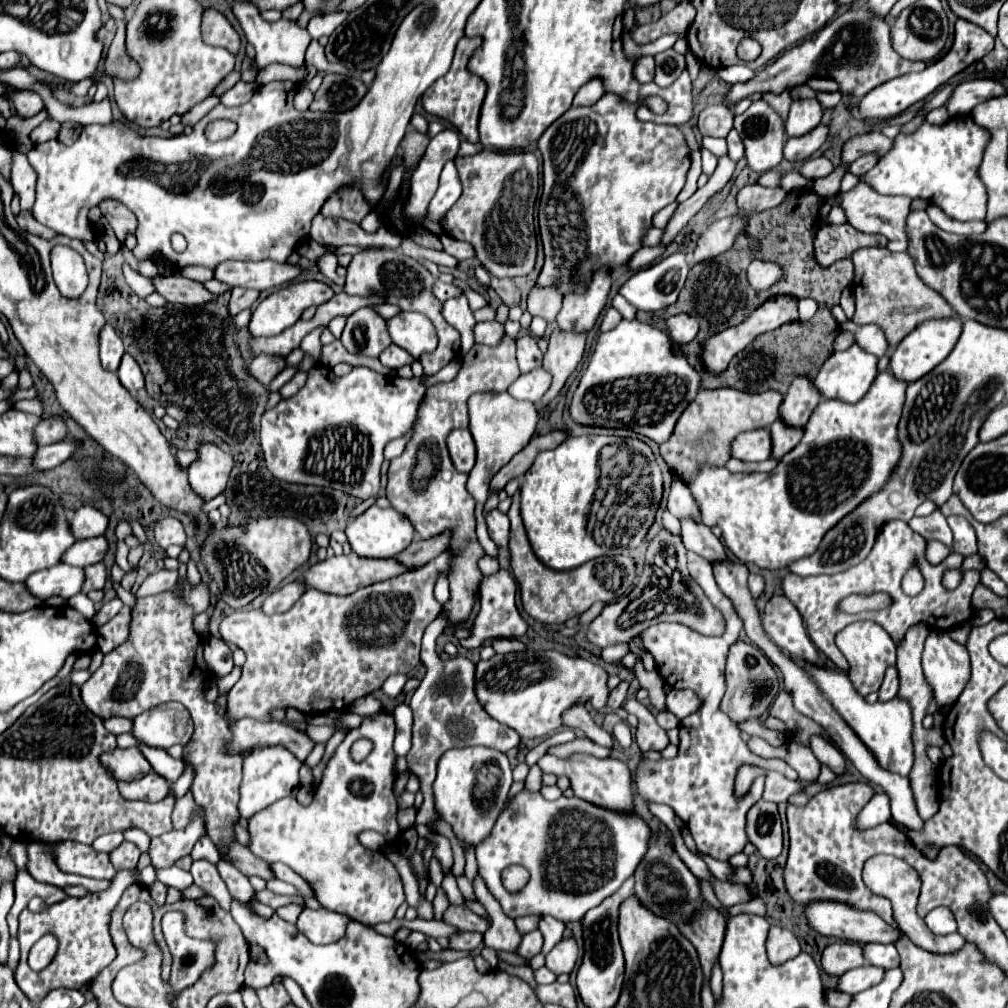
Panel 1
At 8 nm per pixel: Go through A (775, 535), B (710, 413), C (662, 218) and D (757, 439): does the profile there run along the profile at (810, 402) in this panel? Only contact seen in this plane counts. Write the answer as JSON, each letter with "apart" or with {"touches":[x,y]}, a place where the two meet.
{"A":{"touches":[812,412]},"B":{"touches":[780,405]},"C":"apart","D":"apart"}

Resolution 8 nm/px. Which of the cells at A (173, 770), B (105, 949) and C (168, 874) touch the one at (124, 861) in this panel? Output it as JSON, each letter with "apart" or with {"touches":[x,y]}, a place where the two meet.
{"A":"apart","B":{"touches":[125,869]},"C":"apart"}

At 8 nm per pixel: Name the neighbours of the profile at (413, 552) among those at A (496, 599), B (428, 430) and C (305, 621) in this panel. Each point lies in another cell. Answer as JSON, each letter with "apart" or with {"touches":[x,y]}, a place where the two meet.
{"A":"apart","B":{"touches":[439,533]},"C":{"touches":[434,558]}}

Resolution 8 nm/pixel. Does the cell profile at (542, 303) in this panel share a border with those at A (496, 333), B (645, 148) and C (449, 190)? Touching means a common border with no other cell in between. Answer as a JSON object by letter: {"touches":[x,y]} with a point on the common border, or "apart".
{"A":"apart","B":{"touches":[551,284]},"C":"apart"}

